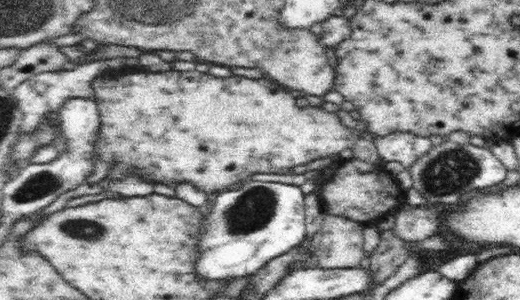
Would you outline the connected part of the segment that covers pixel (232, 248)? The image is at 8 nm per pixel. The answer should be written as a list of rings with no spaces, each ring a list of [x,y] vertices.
[[[247,181],[238,190],[222,190],[197,228],[194,281],[227,284],[259,274],[270,262],[297,247],[308,231],[304,221],[304,193],[299,186]]]

